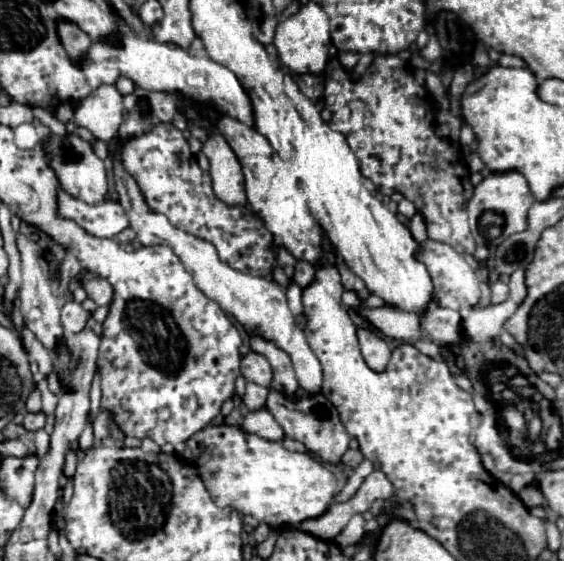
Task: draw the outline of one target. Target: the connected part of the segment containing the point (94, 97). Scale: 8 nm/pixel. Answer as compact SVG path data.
M101 85L83 99L73 113L73 123L89 129L95 139L110 141L118 136L123 119L123 95L113 85Z

